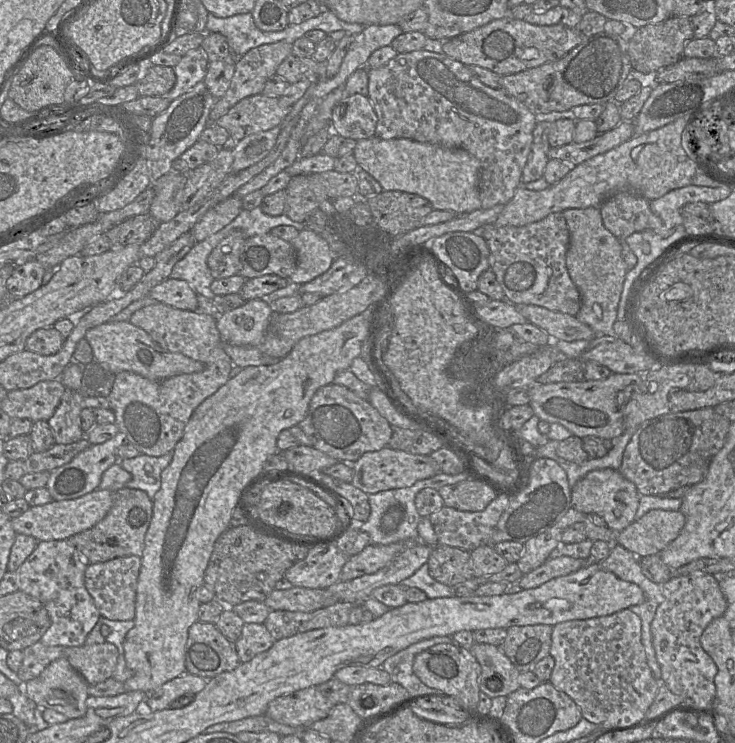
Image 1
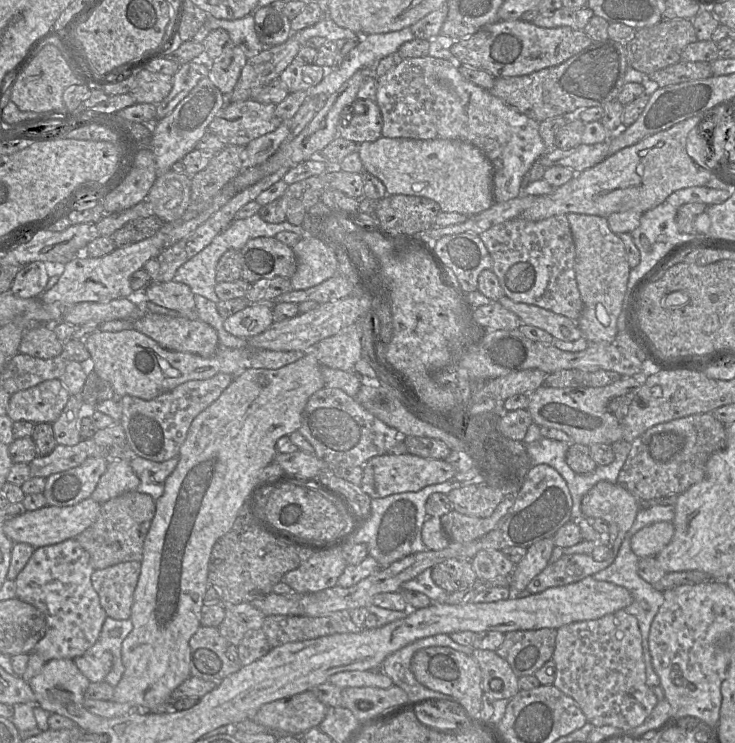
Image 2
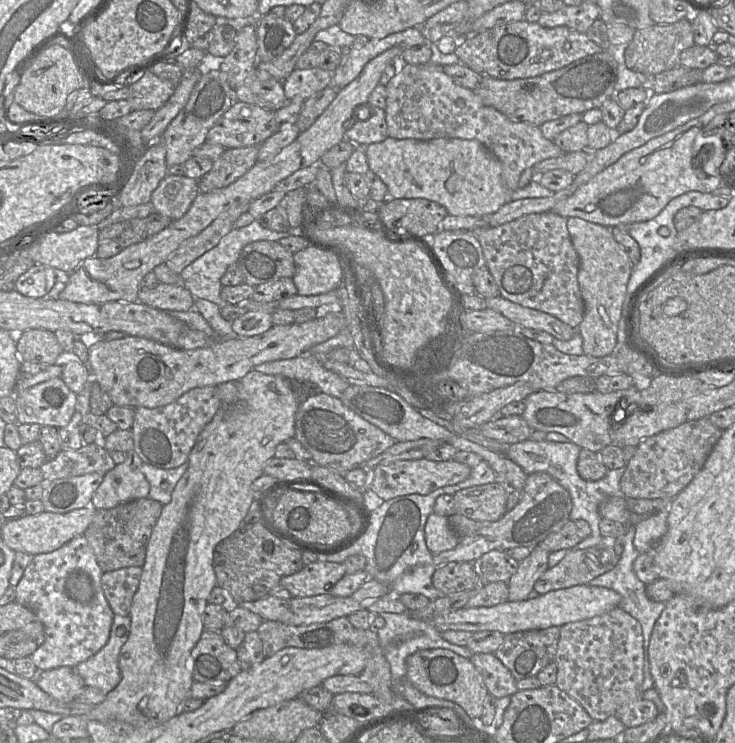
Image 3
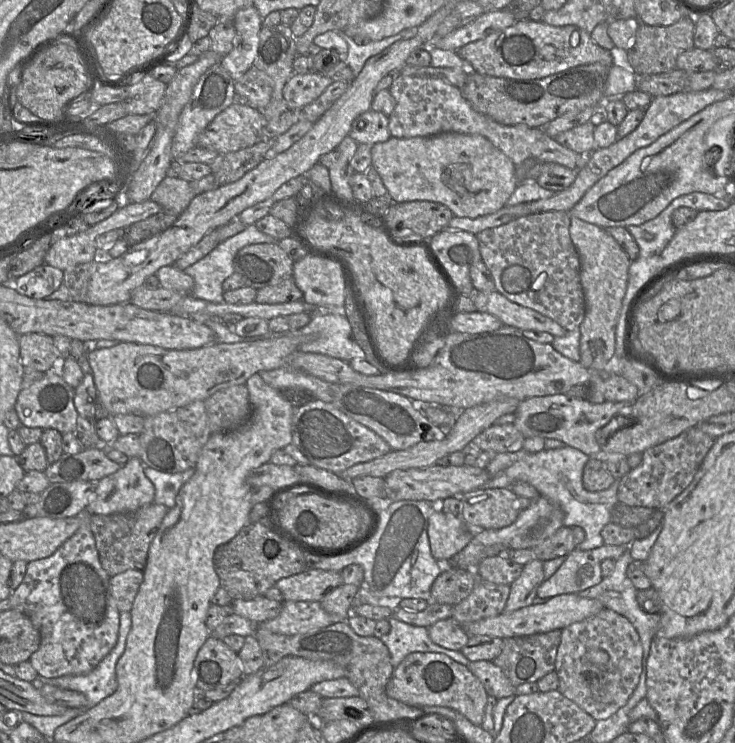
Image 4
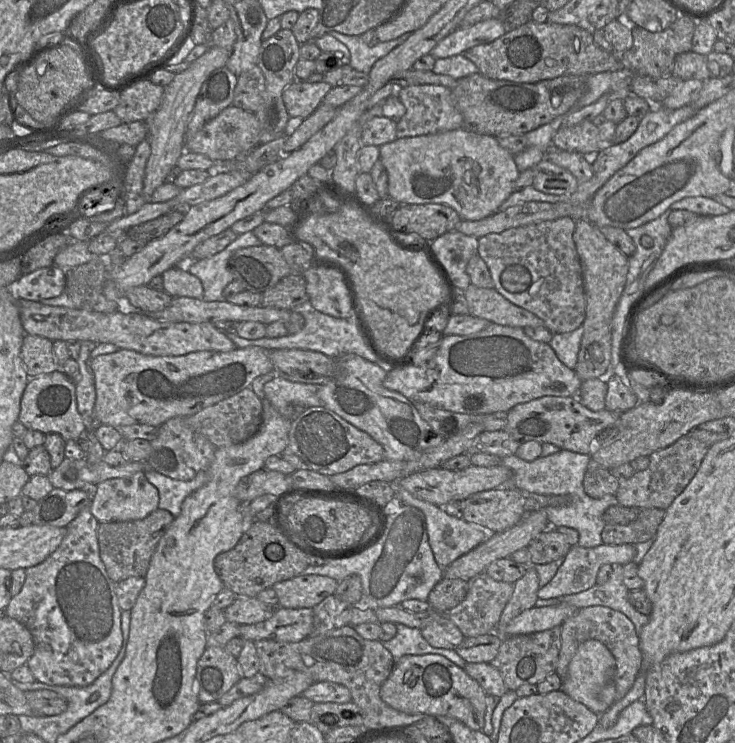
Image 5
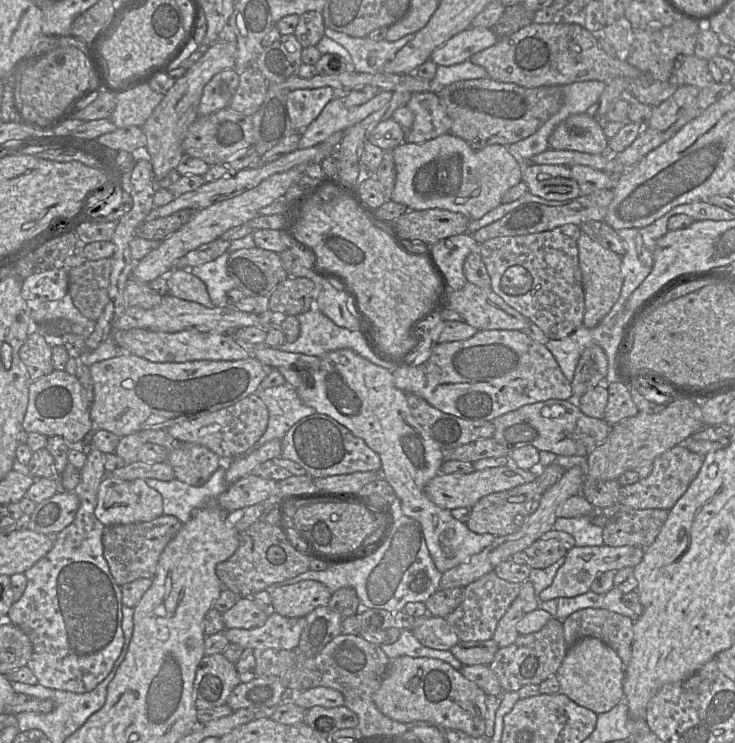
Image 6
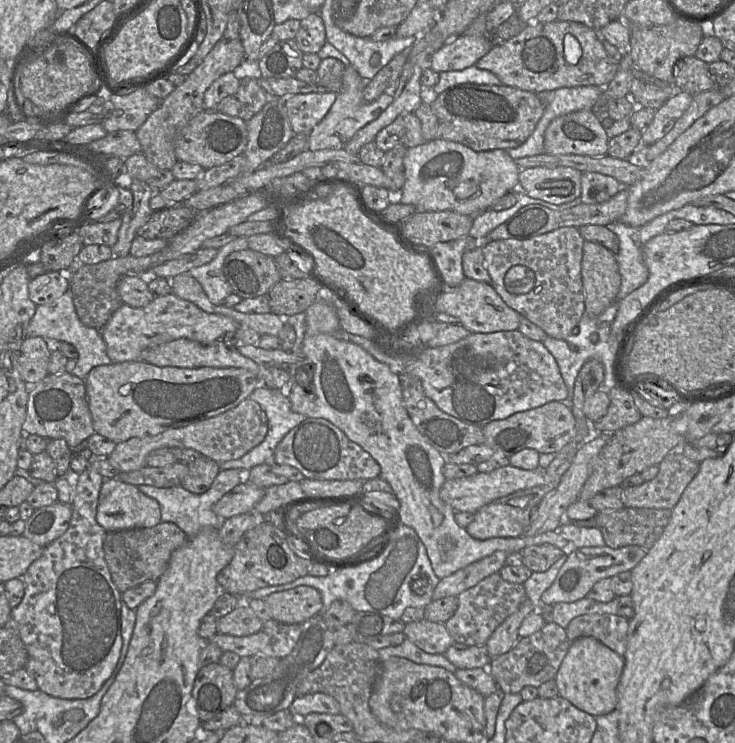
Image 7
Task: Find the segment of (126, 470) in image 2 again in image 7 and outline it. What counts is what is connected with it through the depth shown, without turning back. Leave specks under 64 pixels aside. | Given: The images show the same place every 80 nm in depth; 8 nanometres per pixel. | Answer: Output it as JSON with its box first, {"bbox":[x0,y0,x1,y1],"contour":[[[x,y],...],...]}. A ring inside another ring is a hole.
{"bbox":[96,478,161,532],"contour":[[[118,478],[104,479],[98,499],[96,520],[106,532],[150,528],[161,522],[161,510],[158,502],[143,494],[137,486]]]}

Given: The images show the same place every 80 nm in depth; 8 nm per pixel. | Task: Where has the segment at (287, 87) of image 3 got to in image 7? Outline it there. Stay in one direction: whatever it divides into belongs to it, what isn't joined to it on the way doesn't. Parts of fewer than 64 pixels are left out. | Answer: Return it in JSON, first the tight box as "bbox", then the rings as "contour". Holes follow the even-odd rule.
{"bbox":[285,92,336,134],"contour":[[[335,92],[294,94],[285,98],[294,134],[309,134],[326,116],[336,98]]]}

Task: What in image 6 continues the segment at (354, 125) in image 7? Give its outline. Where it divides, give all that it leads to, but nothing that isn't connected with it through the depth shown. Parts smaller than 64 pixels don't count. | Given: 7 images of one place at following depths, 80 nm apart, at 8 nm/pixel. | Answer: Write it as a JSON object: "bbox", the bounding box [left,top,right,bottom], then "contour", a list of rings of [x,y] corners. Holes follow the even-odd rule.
{"bbox":[298,91,392,148],"contour":[[[381,91],[368,102],[350,108],[344,105],[340,96],[334,97],[303,131],[298,148],[318,146],[335,132],[345,131],[354,126],[385,106],[391,100],[392,95],[391,91]]]}

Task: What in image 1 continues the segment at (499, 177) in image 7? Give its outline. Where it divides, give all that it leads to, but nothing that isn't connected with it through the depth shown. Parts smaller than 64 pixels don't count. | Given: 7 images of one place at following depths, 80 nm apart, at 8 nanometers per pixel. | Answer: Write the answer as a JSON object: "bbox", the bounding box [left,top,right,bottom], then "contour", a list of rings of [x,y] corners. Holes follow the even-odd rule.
{"bbox":[353,139,481,213],"contour":[[[361,139],[353,151],[358,170],[374,177],[384,191],[402,191],[427,199],[434,209],[470,213],[481,208],[480,162],[461,148],[449,148],[411,139]]]}

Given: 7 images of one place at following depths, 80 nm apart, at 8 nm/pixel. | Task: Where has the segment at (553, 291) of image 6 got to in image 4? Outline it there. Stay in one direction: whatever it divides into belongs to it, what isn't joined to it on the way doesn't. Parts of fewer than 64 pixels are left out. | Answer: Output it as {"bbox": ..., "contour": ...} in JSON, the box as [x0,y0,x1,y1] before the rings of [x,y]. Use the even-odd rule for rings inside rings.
{"bbox":[476,211,585,331],"contour":[[[546,211],[517,218],[476,235],[496,291],[511,302],[551,318],[567,331],[579,329],[585,316],[580,258],[570,238],[570,221],[568,212]]]}

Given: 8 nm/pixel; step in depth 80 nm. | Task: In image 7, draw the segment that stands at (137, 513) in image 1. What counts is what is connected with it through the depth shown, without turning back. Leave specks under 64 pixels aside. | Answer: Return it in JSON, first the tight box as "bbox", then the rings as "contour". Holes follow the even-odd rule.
{"bbox":[103,521,188,593],"contour":[[[162,521],[150,528],[107,532],[103,550],[112,580],[118,590],[123,593],[146,581],[157,582],[166,571],[174,551],[185,545],[188,539],[177,525]]]}

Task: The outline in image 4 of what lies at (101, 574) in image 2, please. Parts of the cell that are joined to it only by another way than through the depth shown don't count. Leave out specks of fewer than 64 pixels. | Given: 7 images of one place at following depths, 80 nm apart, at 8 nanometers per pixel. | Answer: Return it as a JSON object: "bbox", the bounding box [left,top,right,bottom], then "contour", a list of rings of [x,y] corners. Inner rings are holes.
{"bbox":[110,569,143,612],"contour":[[[134,569],[110,577],[110,591],[120,612],[131,611],[143,578],[143,571]]]}

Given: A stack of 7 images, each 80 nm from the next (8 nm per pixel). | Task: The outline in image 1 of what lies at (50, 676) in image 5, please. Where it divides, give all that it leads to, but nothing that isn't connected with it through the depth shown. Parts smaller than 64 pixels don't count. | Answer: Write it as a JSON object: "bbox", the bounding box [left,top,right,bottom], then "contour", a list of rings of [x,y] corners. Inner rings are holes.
{"bbox":[18,540,101,647],"contour":[[[51,540],[51,541],[39,541],[34,551],[29,555],[29,557],[23,562],[23,564],[18,568],[18,578],[19,578],[19,590],[25,592],[26,594],[38,599],[46,608],[50,617],[50,626],[39,640],[47,646],[68,646],[77,647],[85,644],[86,638],[93,627],[96,625],[97,621],[101,617],[98,608],[89,592],[85,587],[84,574],[88,566],[88,563],[79,553],[79,551],[68,541],[68,540]]]}

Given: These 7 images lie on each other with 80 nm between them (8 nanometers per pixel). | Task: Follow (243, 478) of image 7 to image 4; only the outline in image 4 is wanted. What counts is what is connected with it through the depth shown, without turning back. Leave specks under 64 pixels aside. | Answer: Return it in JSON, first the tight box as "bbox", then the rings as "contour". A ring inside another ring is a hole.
{"bbox":[144,467,195,509],"contour":[[[144,467],[146,477],[155,488],[154,502],[171,509],[176,504],[176,497],[181,487],[193,476],[195,468],[180,473],[166,473],[151,467]]]}

